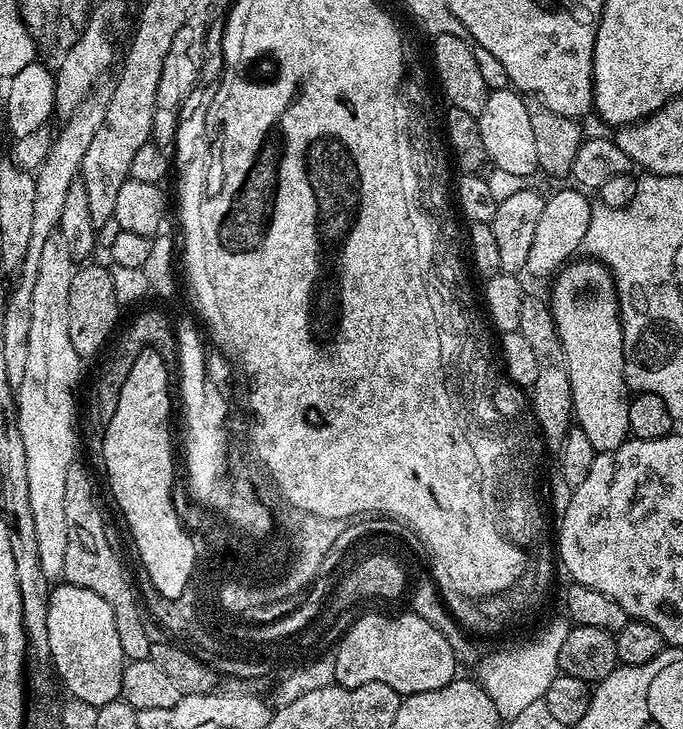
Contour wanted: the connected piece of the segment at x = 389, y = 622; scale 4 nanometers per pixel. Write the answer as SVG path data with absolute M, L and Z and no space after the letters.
M404 612L392 620L387 614L383 619L362 620L353 628L335 662L335 683L353 688L366 686L366 682L386 682L386 686L405 697L446 686L457 679L456 668L458 661L452 657L444 640L433 632L433 627L428 626L426 618L412 619Z

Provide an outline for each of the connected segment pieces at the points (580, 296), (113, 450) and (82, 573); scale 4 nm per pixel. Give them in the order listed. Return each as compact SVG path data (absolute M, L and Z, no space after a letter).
M591 258L573 259L555 273L550 307L556 323L556 333L564 347L566 370L570 370L570 394L575 427L586 434L596 453L618 450L630 438L630 389L626 379L626 349L620 321L620 301L616 299L616 282L609 268Z
M145 348L130 368L126 380L122 383L118 395L118 406L114 416L106 423L108 437L104 440L104 464L108 467L108 488L128 523L128 532L136 543L135 555L145 567L148 582L160 585L160 589L169 594L180 592L184 588L187 574L192 568L192 543L187 542L185 535L178 534L178 521L170 518L168 504L168 432L162 431L162 417L168 412L168 391L164 385L164 369L169 368L169 361L164 360L152 348Z
M72 464L70 471L66 473L66 562L63 579L74 586L86 586L86 590L94 590L94 594L99 594L108 603L110 611L114 614L114 626L118 630L118 642L122 642L125 661L149 659L147 640L144 638L143 629L140 628L136 608L133 608L133 588L124 584L123 576L120 576L121 557L108 541L104 516L96 505L92 480L82 464Z

